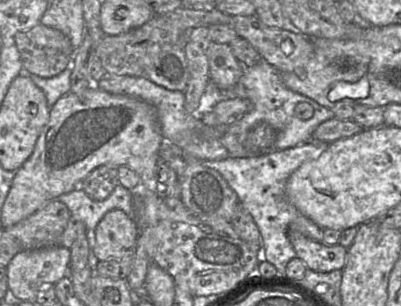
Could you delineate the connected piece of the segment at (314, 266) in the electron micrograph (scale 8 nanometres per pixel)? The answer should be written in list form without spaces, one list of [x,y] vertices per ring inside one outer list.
[[[291,228],[287,230],[287,237],[295,250],[296,257],[301,259],[308,269],[331,272],[344,268],[348,249],[342,245],[326,245]]]

